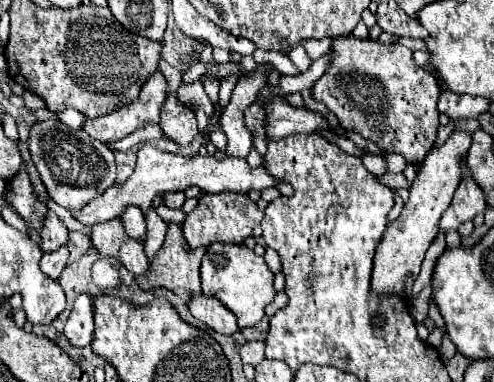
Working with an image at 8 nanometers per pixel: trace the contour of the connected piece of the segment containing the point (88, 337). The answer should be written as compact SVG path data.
M81 294L75 298L73 310L63 328L65 338L71 346L89 346L93 340L93 298L89 294Z

